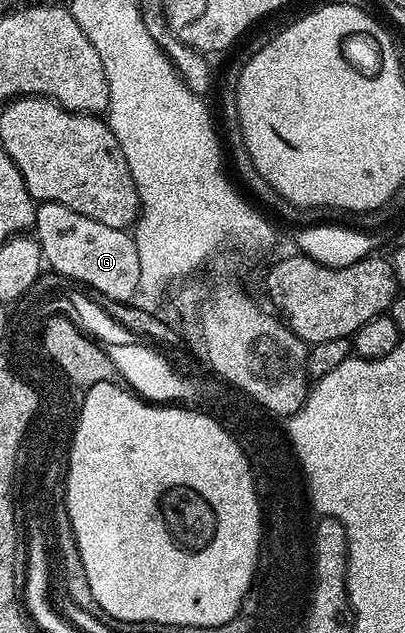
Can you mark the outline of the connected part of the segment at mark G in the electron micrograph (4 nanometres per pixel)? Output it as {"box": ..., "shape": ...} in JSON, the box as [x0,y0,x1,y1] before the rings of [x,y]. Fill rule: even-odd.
{"box":[32,202,140,302],"shape":[[[44,202],[35,209],[32,230],[42,249],[45,265],[53,273],[63,279],[71,278],[74,284],[96,288],[96,292],[104,292],[104,296],[108,296],[112,300],[129,302],[138,294],[140,256],[136,256],[133,233],[117,230],[116,228],[108,228],[108,224],[100,224],[100,220],[92,220],[80,212],[72,212],[72,208],[68,208],[59,202]]]}

